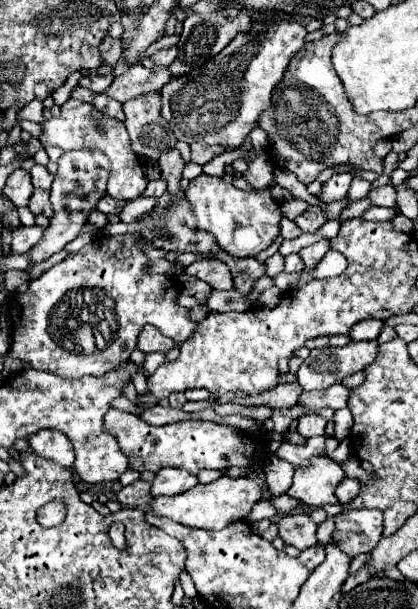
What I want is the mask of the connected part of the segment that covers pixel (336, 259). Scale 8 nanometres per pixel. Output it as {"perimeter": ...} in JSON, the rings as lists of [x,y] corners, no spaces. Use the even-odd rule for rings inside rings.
{"perimeter":[[[329,250],[327,256],[311,270],[307,270],[313,278],[333,278],[339,276],[347,268],[347,258],[341,252]]]}

